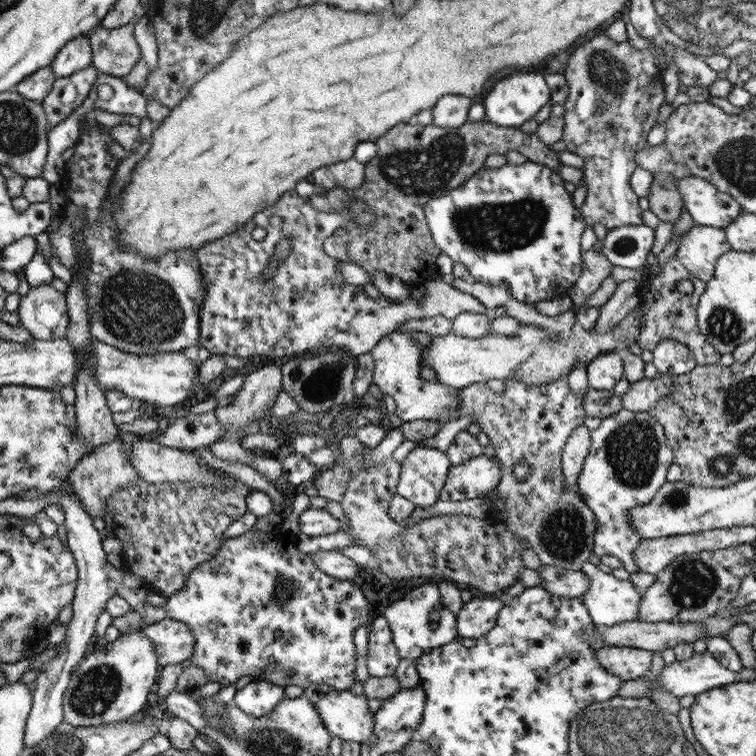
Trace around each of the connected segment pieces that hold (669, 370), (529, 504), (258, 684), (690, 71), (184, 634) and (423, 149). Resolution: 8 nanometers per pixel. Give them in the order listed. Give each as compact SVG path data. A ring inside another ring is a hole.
M672 338L661 340L656 344L653 353L652 363L660 375L681 376L689 374L697 366L688 346Z
M561 377L550 380L548 384L527 384L524 380L504 380L505 390L502 393L494 393L486 383L476 382L470 386L458 389L460 406L450 412L455 418L475 414L472 422L480 425L490 442L495 448L495 458L502 466L502 478L497 486L498 498L507 510L510 532L524 538L529 542L534 554L544 564L557 566L573 571L581 570L583 564L593 553L593 536L596 534L596 515L583 502L576 488L566 491L564 489L564 475L561 469L561 450L568 436L574 432L574 428L582 425L585 418L585 396L578 396L570 390L568 378ZM516 461L526 461L530 464L532 474L526 480L514 480L511 468Z
M252 680L236 691L232 704L236 704L237 708L245 714L259 718L270 715L286 698L283 685L272 684L268 680Z
M688 54L688 58L678 56L673 60L678 66L679 82L684 86L707 86L710 87L718 79L714 72L704 61L704 56Z
M166 617L145 625L143 630L155 642L159 663L164 666L180 664L195 654L195 633L183 621Z
M415 120L400 122L384 133L384 136L380 136L376 140L376 146L376 156L364 164L364 182L360 190L354 192L354 196L364 200L372 210L376 225L372 228L372 233L370 228L364 225L364 236L356 240L347 239L346 236L334 232L322 243L323 252L335 260L356 264L368 273L378 270L398 276L410 288L420 287L428 282L430 276L434 275L436 259L441 254L440 248L433 242L423 214L424 205L430 199L444 196L452 189L462 186L472 174L483 168L484 161L490 154L506 155L510 150L517 150L524 154L527 160L540 162L554 171L558 170L558 164L561 164L558 155L552 151L553 147L545 145L536 132L522 132L519 127L498 126L488 120L467 121L460 128L442 128L434 124L423 126Z

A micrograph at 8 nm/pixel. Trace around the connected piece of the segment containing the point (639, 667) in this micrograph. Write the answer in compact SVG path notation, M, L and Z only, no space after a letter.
M604 645L596 656L606 672L624 681L647 676L653 661L653 652L623 645Z

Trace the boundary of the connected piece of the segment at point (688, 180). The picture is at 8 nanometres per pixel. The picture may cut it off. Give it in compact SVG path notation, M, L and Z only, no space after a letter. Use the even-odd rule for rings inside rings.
M688 176L678 181L683 204L695 224L726 229L742 212L739 202L720 192L711 182Z

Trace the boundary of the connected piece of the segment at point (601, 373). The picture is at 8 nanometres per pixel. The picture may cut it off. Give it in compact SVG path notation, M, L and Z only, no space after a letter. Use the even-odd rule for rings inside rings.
M612 350L602 353L586 366L588 386L594 390L612 390L624 378L623 353Z

